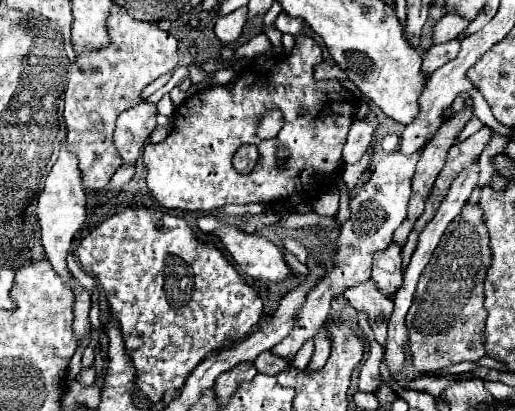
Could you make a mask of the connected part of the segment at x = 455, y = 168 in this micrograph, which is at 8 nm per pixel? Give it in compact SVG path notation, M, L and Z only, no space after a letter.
M484 125L478 133L470 135L466 141L456 143L456 145L450 149L448 161L446 161L444 169L440 171L440 175L438 175L438 179L436 179L436 183L434 183L434 189L432 189L432 193L430 193L430 197L426 199L426 209L424 209L422 217L416 221L416 225L414 225L412 233L408 235L408 241L406 241L404 249L402 249L402 267L404 267L404 269L406 269L406 265L410 263L410 257L412 257L414 249L416 249L418 233L420 233L420 231L424 229L424 225L434 217L440 201L446 197L446 193L448 193L448 189L450 189L450 183L454 181L454 177L456 177L466 165L470 165L472 159L476 159L476 157L484 151L484 147L486 147L486 143L490 141L490 137L492 137L492 129L490 129L488 125Z

